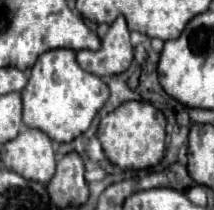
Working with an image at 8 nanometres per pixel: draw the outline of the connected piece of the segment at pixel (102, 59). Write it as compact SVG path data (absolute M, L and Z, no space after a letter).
M120 16L110 26L100 50L80 50L76 52L76 58L86 72L92 72L102 78L126 72L134 60L134 46L130 44L130 30L126 26L126 20Z

